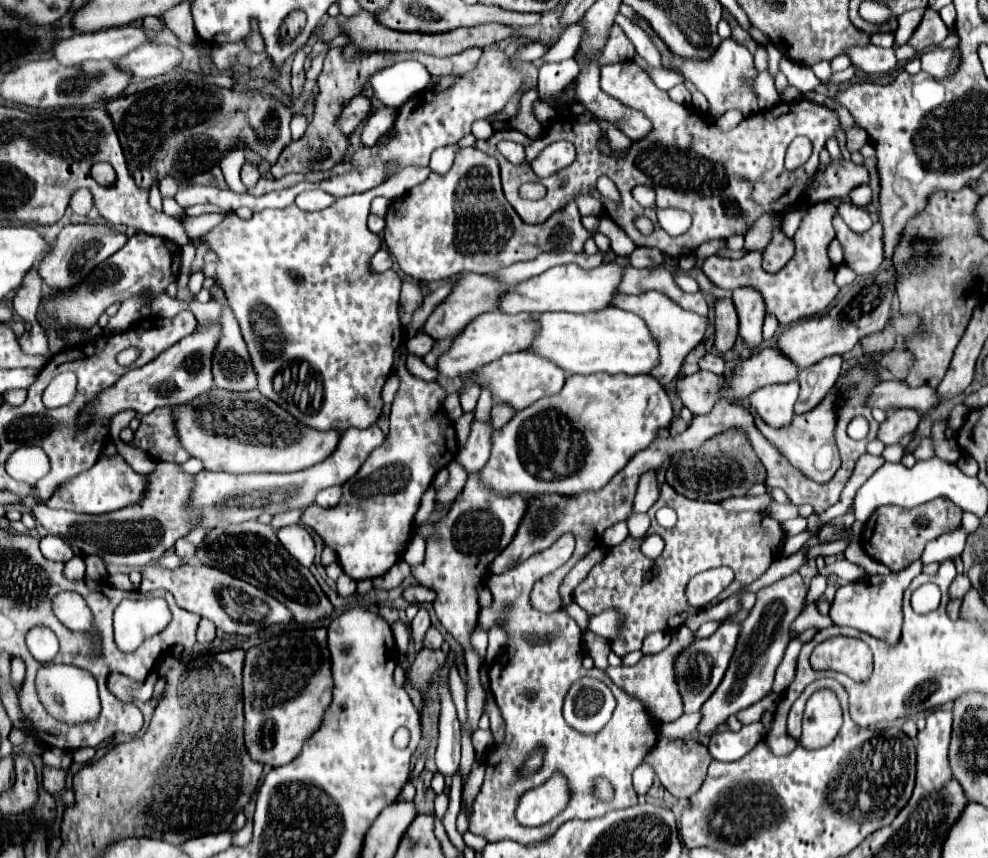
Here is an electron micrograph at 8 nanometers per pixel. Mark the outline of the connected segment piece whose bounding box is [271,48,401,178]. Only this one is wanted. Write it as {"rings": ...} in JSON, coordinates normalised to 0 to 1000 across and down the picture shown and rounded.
{"rings":[[[335,56],[329,65],[327,72],[327,82],[323,86],[323,112],[319,114],[319,131],[317,131],[317,140],[311,147],[309,156],[305,159],[305,163],[297,163],[282,182],[282,186],[274,193],[274,203],[276,207],[284,207],[293,200],[311,200],[311,198],[325,198],[325,200],[333,200],[337,198],[341,191],[347,189],[349,177],[353,172],[353,161],[343,152],[341,147],[341,138],[345,133],[345,128],[353,121],[355,114],[363,112],[367,107],[367,103],[371,100],[371,96],[376,93],[376,89],[396,75],[400,75],[406,65],[404,63],[390,63],[390,61],[380,61],[380,63],[371,63],[365,68],[359,68],[357,72],[347,72],[347,63],[345,56]]]}

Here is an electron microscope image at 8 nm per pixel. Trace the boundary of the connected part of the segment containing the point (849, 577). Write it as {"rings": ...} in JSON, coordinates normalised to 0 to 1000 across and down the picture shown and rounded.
{"rings":[[[847,653],[845,657],[839,660],[843,669],[847,669],[849,674],[857,676],[857,678],[863,678],[863,676],[869,676],[871,674],[871,662],[867,657],[861,657],[857,653]]]}

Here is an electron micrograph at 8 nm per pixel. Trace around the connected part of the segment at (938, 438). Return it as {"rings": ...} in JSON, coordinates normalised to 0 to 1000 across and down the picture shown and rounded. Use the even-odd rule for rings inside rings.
{"rings":[[[959,490],[944,492],[942,508],[945,514],[946,531],[959,538],[968,540],[973,533],[973,523],[968,513],[957,510],[956,499],[959,499]]]}

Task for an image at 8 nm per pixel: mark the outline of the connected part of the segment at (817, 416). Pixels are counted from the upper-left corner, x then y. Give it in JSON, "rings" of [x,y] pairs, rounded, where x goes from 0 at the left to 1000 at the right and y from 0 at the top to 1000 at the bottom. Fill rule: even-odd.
{"rings":[[[843,450],[839,459],[833,464],[833,469],[829,469],[829,473],[825,473],[823,478],[811,485],[805,485],[803,492],[793,501],[780,501],[780,497],[768,492],[768,487],[764,487],[764,497],[813,555],[821,557],[827,564],[833,564],[841,559],[851,543],[849,524],[845,520],[845,508],[843,508],[847,497],[847,478],[849,478],[849,452]]]}

